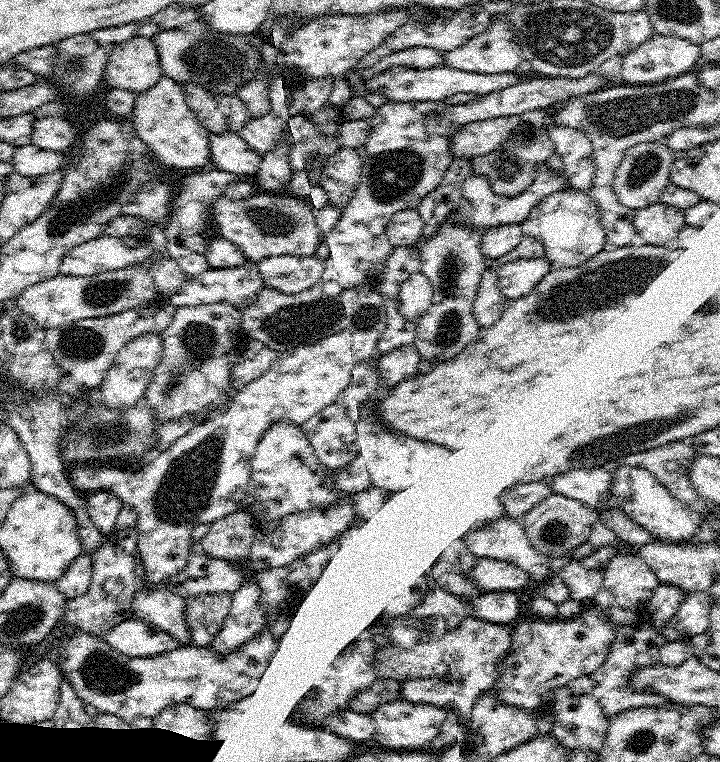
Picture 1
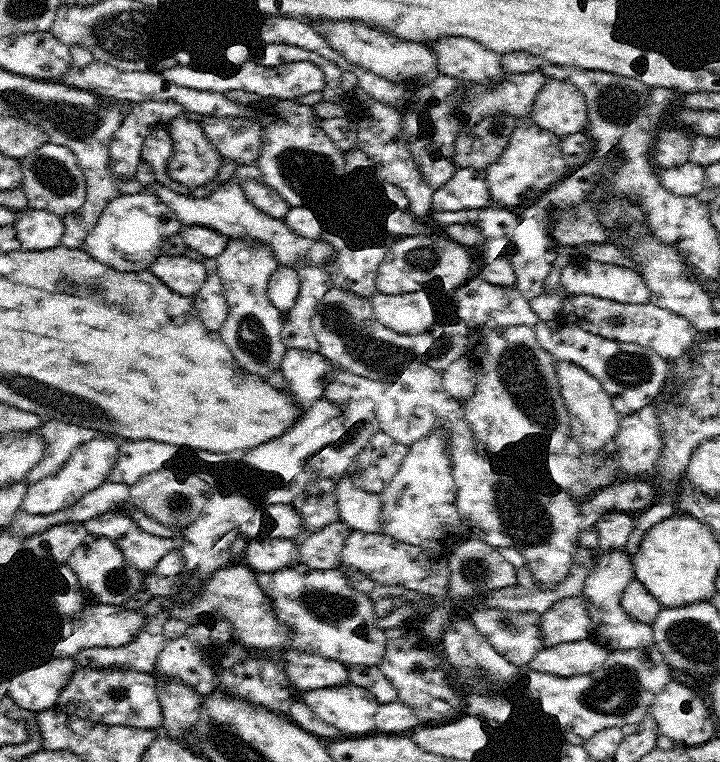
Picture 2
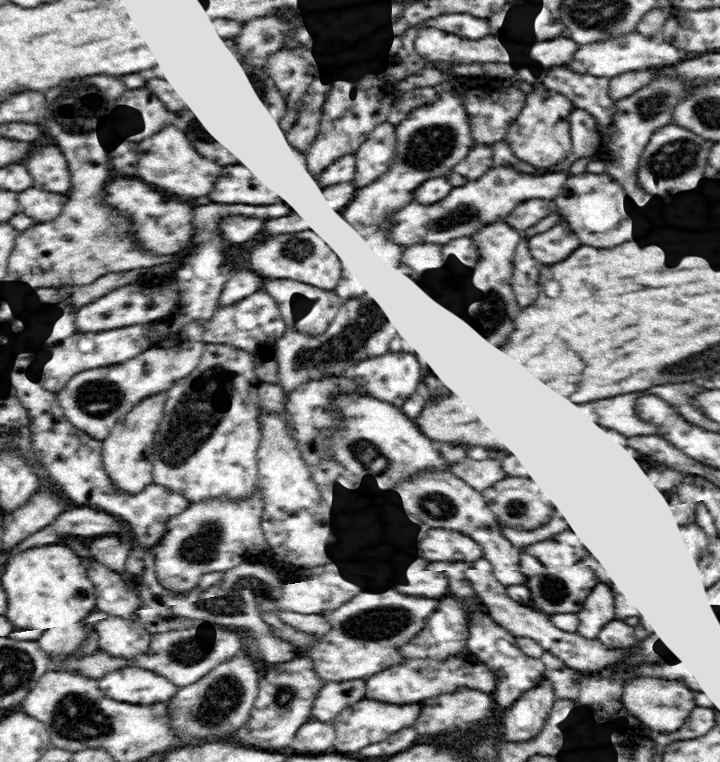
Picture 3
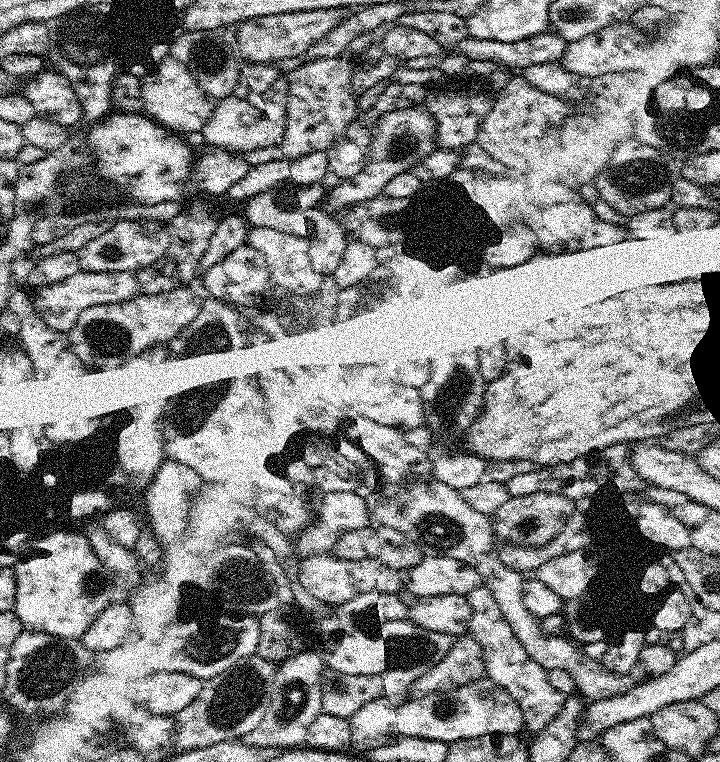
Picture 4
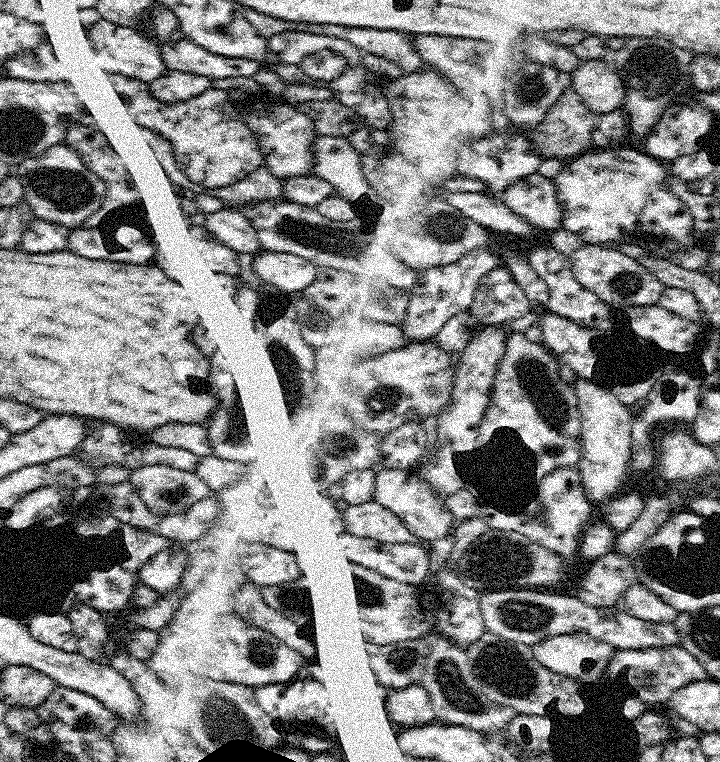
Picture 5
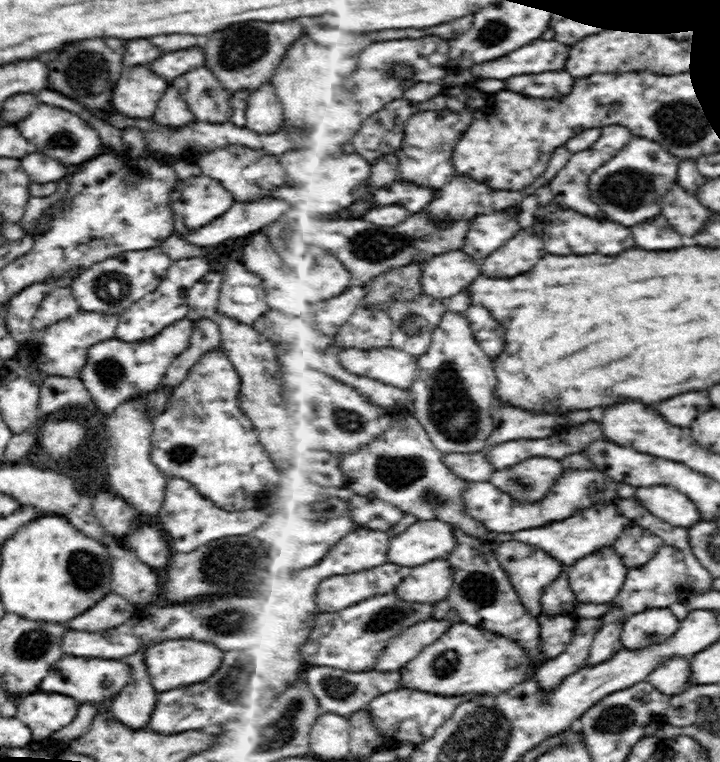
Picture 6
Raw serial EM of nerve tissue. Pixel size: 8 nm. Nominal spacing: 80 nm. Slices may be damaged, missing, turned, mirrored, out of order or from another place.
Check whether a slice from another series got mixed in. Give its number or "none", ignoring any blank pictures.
none

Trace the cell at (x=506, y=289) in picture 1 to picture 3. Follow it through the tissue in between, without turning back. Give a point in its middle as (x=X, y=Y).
(x=554, y=246)

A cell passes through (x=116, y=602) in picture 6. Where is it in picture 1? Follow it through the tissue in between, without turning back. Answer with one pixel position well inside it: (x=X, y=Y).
(x=75, y=582)

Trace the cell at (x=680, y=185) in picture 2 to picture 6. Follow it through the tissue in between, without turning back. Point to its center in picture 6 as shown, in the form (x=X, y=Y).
(x=41, y=170)

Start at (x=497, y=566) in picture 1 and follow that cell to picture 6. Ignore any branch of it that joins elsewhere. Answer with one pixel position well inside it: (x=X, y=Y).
(x=425, y=542)

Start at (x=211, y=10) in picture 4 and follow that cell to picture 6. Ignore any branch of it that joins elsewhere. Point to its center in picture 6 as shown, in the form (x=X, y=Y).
(x=172, y=65)

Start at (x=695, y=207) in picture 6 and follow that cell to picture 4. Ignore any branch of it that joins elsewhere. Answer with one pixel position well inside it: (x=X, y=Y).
(x=691, y=225)

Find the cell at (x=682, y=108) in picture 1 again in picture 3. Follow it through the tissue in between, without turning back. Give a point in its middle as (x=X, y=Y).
(x=633, y=119)

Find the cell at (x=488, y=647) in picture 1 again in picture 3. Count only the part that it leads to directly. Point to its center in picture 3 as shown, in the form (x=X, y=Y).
(x=366, y=631)

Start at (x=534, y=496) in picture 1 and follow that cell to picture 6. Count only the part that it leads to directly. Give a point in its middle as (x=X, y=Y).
(x=474, y=467)

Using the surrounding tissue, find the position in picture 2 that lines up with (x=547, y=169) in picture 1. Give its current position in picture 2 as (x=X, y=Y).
(x=152, y=170)

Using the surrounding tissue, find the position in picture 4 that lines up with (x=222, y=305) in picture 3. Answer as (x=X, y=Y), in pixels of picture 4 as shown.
(x=214, y=258)

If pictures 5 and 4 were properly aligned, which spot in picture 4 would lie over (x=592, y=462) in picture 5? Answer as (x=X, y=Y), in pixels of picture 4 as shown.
(x=150, y=467)

